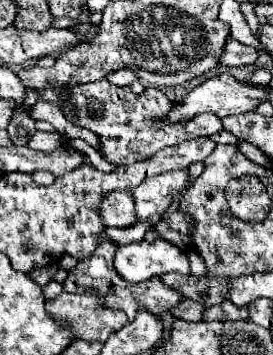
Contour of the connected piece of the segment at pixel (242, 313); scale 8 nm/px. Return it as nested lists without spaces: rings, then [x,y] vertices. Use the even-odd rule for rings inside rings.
[[[224,300],[222,304],[218,306],[212,306],[212,308],[206,308],[206,314],[204,314],[204,320],[206,322],[212,322],[212,320],[248,320],[248,308],[238,308],[234,306],[232,302]]]

